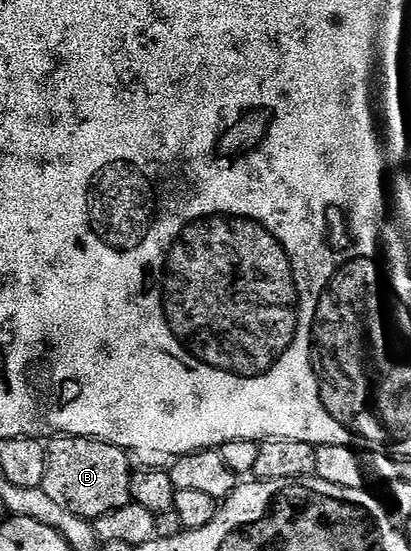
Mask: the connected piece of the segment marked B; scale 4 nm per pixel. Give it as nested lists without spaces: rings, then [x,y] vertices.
[[[56,438],[49,444],[52,445],[46,448],[48,461],[42,487],[55,505],[95,522],[133,503],[134,469],[125,449],[87,438]]]

